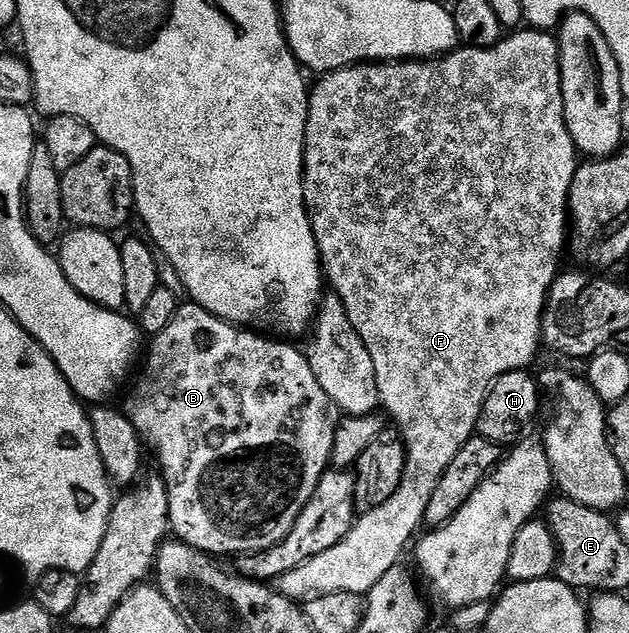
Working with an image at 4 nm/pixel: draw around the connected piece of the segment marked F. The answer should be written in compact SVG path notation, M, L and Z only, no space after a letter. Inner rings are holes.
M520 28L493 46L478 48L461 45L439 58L365 62L347 66L341 70L331 70L319 81L317 86L311 87L308 95L304 137L304 206L316 237L323 277L342 300L346 316L350 316L350 324L354 324L354 332L362 336L366 352L370 352L370 360L374 360L380 404L387 417L396 421L393 422L395 429L403 436L404 446L408 450L408 463L402 484L398 484L398 492L394 492L386 504L378 504L378 508L360 514L352 523L348 535L334 544L334 548L318 552L318 556L306 560L279 578L279 593L293 600L307 600L330 592L354 592L364 596L382 580L382 576L386 576L386 572L390 572L390 568L398 565L408 541L410 546L417 537L416 529L424 522L426 504L430 504L430 496L434 496L434 488L438 488L442 472L446 472L450 460L462 452L462 444L469 442L476 434L478 416L488 389L506 372L531 367L536 353L542 350L540 333L544 306L548 303L552 281L561 269L560 253L566 250L566 231L570 226L568 193L570 184L574 184L574 172L578 165L578 151L564 115L560 44L547 30Z

